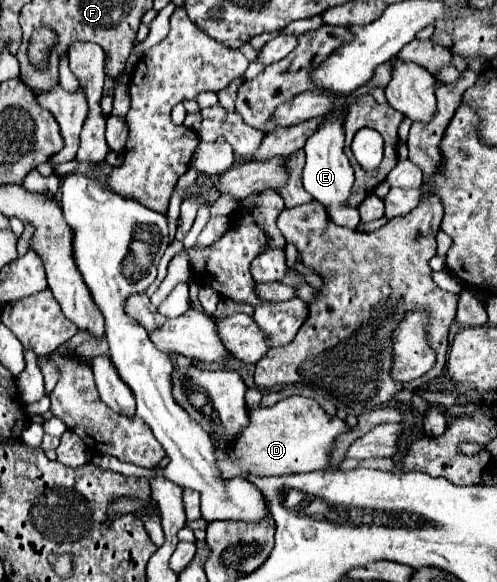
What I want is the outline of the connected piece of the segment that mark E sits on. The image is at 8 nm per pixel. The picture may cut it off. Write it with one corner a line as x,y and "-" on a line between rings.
333,109
329,113
325,113
325,117
321,117
321,123
317,127
317,131
307,139
303,151
307,153
307,163
301,175
301,183
305,187
305,191
309,195
313,195
319,203
323,203
327,207
329,219
341,227
349,227
349,229
357,229
359,225
359,211
357,209
349,209
345,205
351,187
353,187
353,167
347,159
347,155
343,153
343,143
345,143
345,131
343,131
343,119
341,119
343,109

